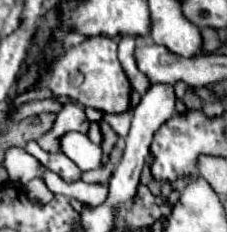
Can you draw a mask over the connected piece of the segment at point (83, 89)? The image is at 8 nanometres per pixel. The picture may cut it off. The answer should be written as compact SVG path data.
M92 36L86 42L72 46L52 66L48 88L54 94L54 98L68 96L78 100L82 106L90 106L106 114L126 112L130 108L132 86L118 62L116 50L118 44L108 36Z

